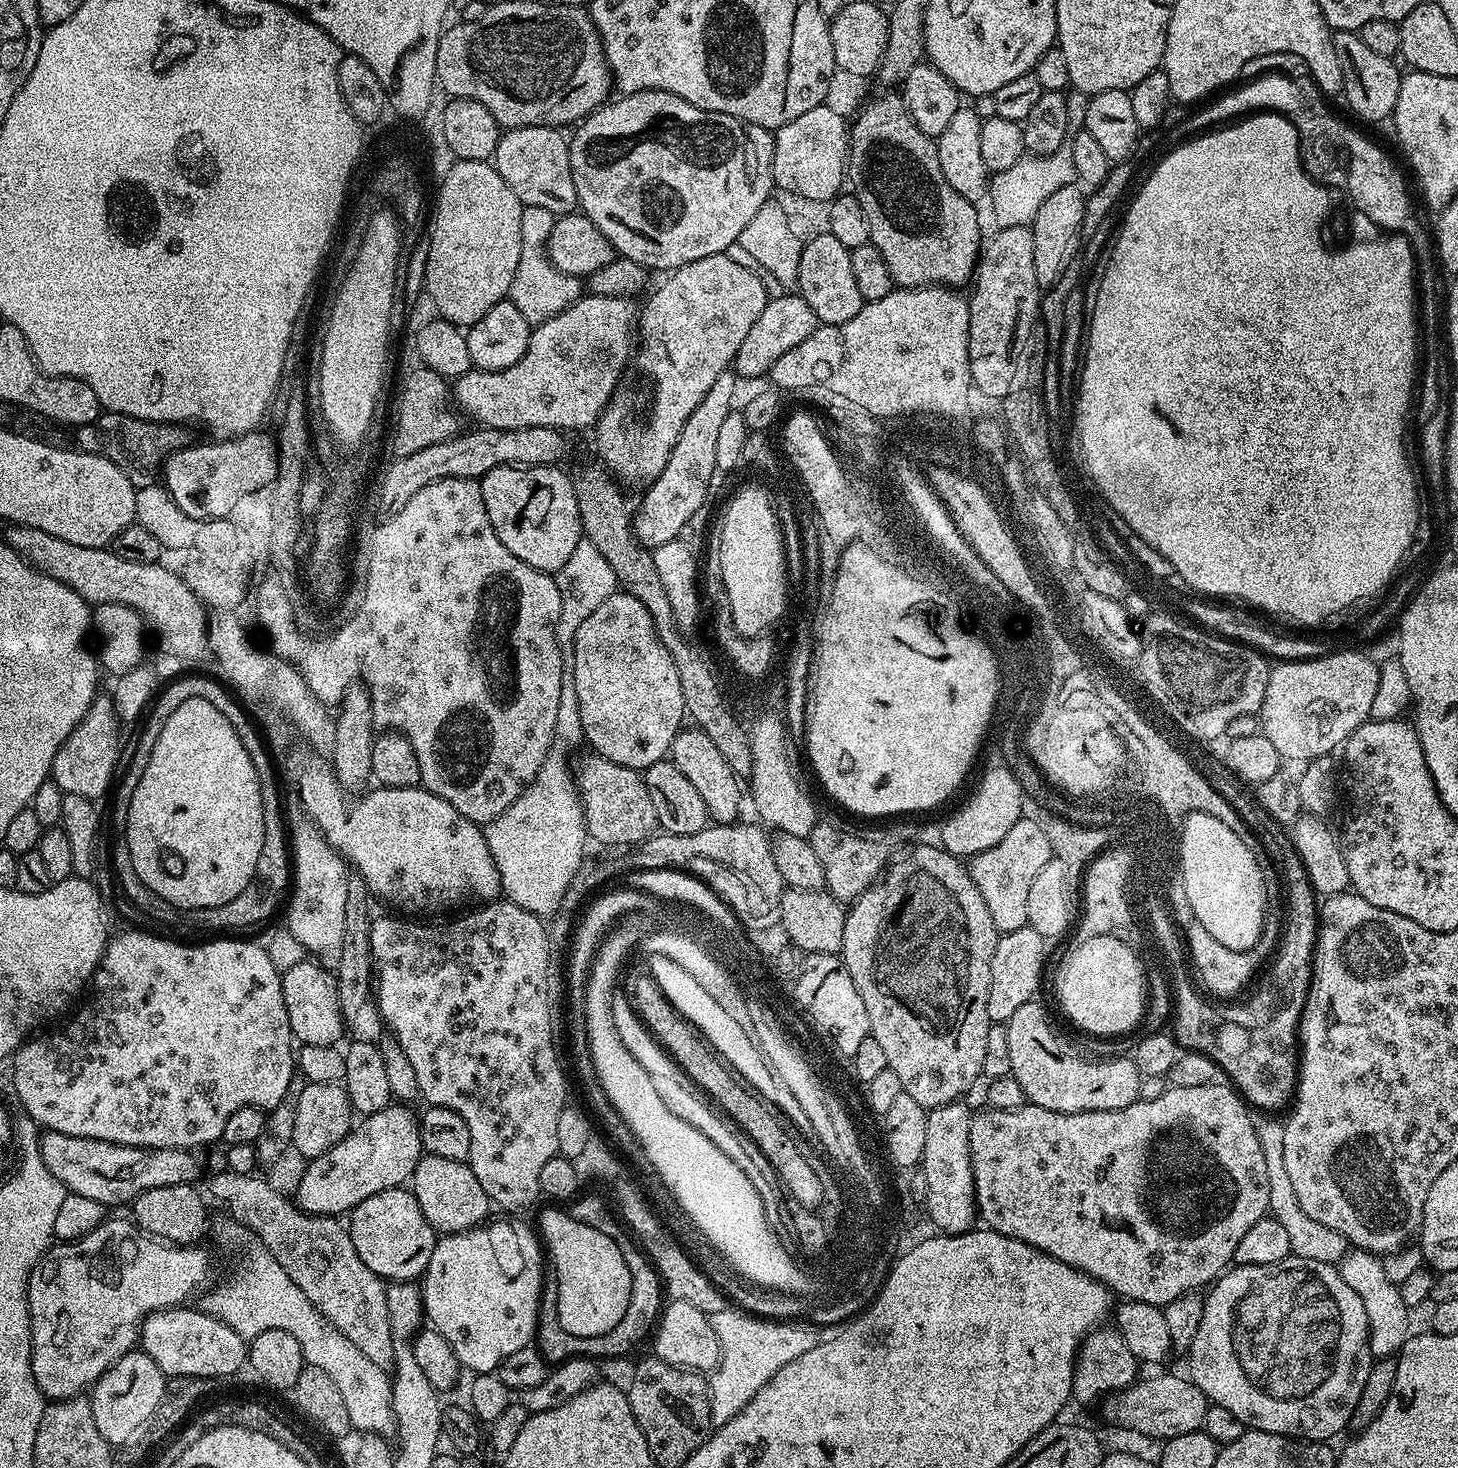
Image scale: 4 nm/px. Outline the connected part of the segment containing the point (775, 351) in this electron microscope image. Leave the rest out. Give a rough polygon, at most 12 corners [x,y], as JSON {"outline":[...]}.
{"outline":[[800,295],[776,296],[750,326],[737,377],[774,362],[818,327]]}

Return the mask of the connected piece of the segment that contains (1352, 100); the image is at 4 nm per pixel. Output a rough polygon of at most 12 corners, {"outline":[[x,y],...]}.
{"outline":[[1333,31],[1342,99],[1364,120],[1391,117],[1401,69],[1360,35]]}

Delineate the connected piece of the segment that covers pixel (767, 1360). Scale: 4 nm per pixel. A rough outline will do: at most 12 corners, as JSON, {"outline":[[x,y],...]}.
{"outline":[[711,1313],[710,1414],[730,1422],[818,1342],[815,1327]]}

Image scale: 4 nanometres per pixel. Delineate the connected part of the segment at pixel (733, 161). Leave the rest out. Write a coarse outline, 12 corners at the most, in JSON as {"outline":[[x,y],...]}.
{"outline":[[629,92],[568,145],[619,255],[724,254],[773,195],[773,133]]}

